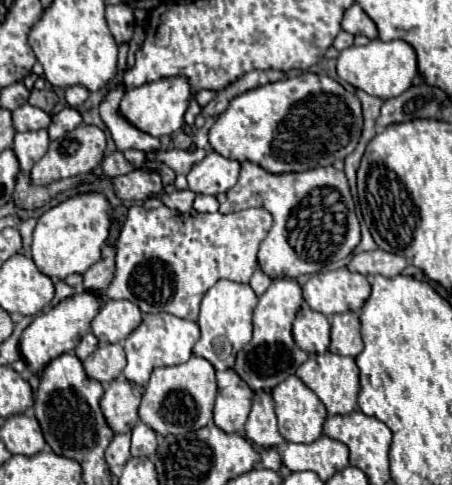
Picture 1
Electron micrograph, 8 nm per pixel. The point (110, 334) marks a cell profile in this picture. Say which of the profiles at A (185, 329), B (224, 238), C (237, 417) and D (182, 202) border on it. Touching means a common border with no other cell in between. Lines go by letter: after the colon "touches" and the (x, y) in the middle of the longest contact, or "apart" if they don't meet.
A: touches (135, 328)
B: touches (129, 301)
C: apart
D: apart

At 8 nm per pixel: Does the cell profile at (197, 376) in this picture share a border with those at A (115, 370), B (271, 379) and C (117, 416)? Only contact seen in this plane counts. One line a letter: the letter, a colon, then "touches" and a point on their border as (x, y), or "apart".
A: apart
B: apart
C: touches (138, 407)

